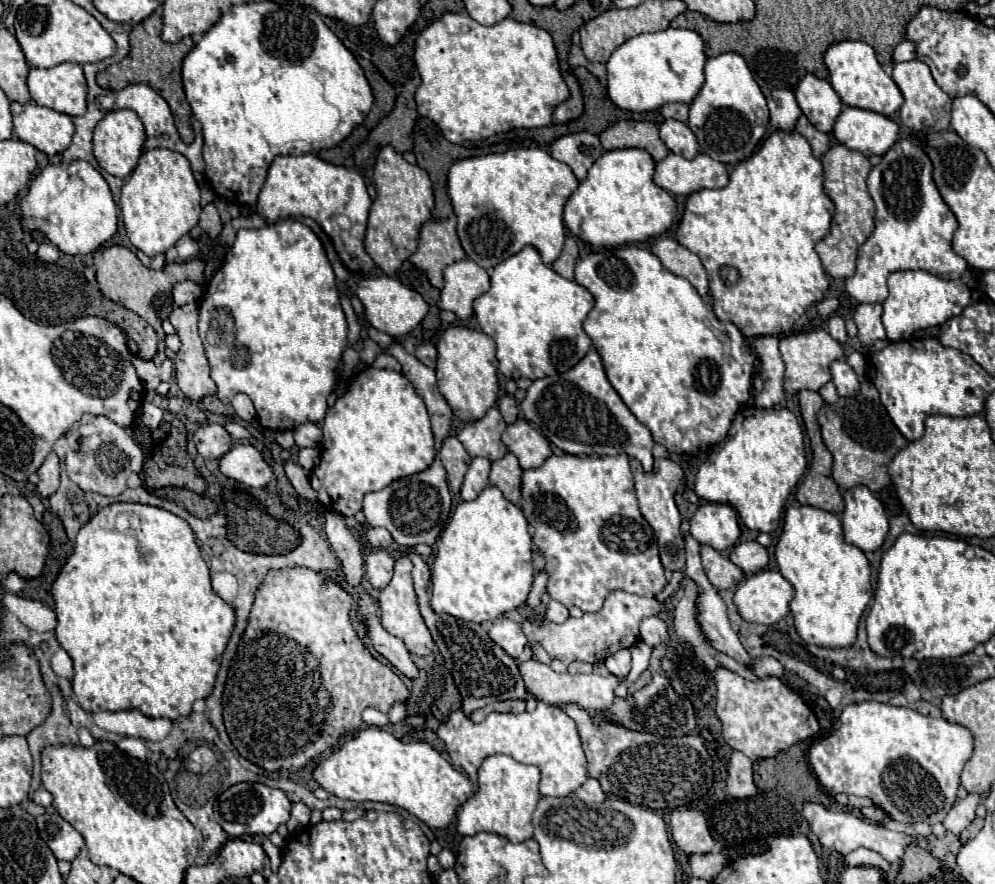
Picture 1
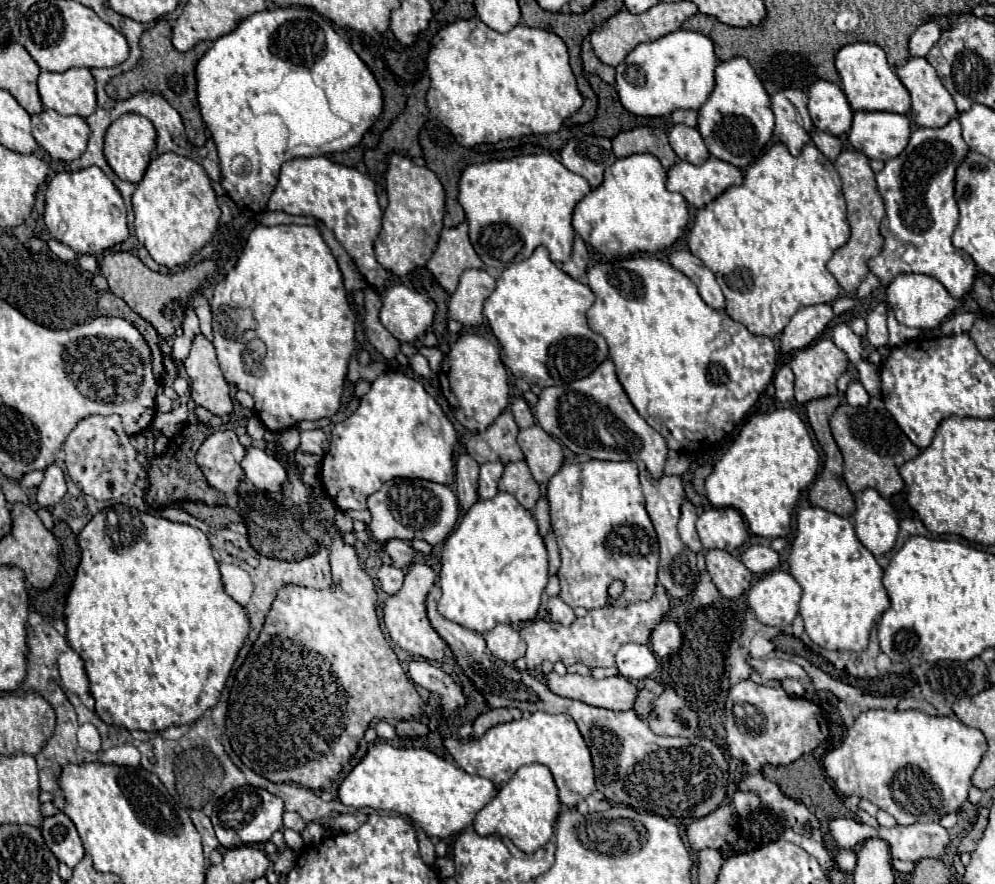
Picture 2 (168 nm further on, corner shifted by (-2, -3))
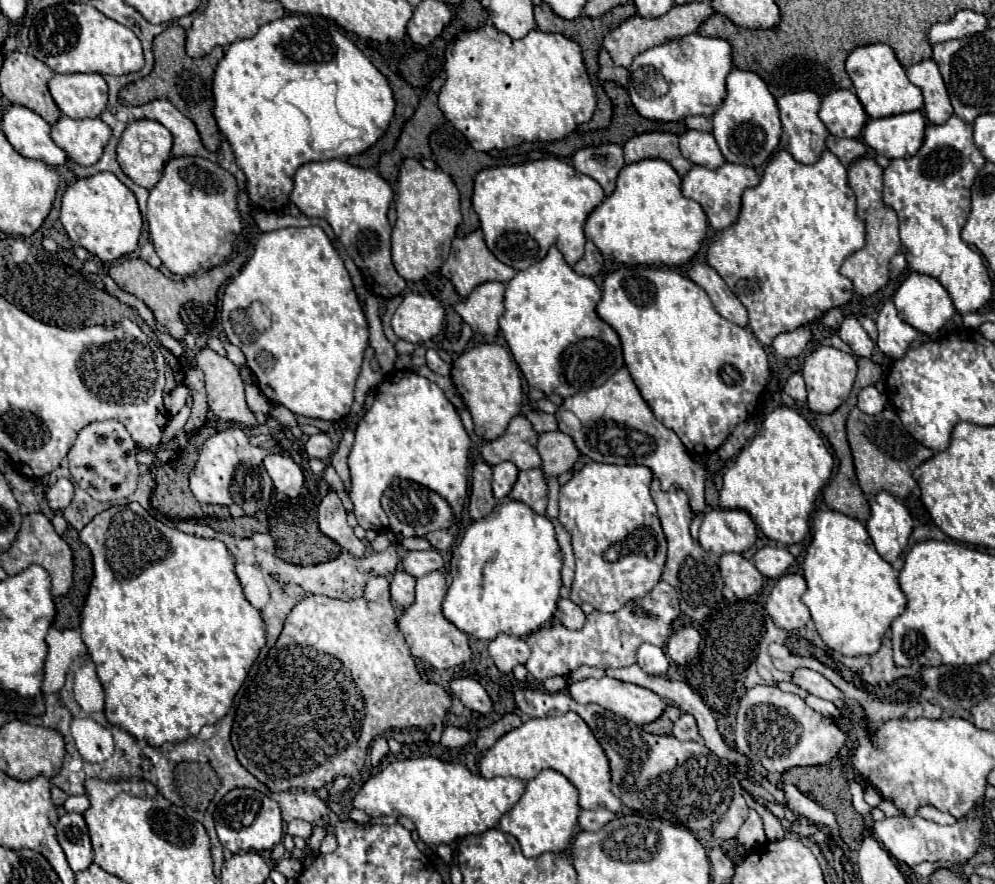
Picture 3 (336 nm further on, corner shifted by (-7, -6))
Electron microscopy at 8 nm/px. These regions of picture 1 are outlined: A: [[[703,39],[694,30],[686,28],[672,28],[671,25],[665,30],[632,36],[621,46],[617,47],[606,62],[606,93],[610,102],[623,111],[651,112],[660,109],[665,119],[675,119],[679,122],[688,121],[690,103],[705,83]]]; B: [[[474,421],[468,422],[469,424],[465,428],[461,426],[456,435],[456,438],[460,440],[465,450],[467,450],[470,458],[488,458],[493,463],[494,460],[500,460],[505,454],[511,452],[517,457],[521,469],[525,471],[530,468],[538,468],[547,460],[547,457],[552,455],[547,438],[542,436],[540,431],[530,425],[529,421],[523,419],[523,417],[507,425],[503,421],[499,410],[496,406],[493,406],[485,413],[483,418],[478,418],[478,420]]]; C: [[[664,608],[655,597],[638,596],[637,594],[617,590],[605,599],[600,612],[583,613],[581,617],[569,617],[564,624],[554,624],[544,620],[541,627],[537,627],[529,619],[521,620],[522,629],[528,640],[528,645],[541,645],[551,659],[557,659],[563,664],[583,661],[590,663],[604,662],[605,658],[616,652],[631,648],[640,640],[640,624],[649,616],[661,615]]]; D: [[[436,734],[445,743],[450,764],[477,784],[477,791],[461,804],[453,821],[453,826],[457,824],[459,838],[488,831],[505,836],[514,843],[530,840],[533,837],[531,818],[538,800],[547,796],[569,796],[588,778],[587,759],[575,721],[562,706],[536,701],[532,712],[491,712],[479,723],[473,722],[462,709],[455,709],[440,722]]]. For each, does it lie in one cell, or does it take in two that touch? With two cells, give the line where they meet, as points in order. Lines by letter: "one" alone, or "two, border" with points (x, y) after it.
A: two, border (689, 104), (672, 101), (665, 103), (659, 108)
B: two, border (508, 425), (500, 435), (502, 444), (508, 451)
C: one
D: two, border (476, 780), (477, 769), (486, 757), (505, 753), (539, 771), (538, 788), (542, 796)

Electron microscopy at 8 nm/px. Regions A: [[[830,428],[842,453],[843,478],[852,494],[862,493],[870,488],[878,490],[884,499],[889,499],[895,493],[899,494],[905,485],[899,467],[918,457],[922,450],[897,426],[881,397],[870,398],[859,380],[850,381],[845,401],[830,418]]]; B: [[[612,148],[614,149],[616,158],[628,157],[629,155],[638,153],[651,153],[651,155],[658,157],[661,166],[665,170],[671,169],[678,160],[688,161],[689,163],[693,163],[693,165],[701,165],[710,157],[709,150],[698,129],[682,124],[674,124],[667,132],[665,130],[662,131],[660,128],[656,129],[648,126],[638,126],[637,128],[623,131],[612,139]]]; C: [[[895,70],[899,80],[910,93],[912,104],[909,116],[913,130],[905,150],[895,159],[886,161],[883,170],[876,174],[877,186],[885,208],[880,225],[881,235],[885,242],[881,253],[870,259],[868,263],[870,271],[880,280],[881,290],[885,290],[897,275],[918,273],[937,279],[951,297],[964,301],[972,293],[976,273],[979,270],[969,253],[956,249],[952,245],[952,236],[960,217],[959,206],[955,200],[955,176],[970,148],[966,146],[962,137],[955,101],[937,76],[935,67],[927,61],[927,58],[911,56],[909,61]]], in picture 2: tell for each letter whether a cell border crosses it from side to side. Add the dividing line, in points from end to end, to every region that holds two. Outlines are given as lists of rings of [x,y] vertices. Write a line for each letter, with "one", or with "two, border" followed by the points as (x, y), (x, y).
A: two, border (870, 398), (865, 406), (853, 406), (845, 400)
B: two, border (667, 132), (669, 145), (678, 159)
C: two, border (957, 118), (952, 117), (942, 126), (913, 127)

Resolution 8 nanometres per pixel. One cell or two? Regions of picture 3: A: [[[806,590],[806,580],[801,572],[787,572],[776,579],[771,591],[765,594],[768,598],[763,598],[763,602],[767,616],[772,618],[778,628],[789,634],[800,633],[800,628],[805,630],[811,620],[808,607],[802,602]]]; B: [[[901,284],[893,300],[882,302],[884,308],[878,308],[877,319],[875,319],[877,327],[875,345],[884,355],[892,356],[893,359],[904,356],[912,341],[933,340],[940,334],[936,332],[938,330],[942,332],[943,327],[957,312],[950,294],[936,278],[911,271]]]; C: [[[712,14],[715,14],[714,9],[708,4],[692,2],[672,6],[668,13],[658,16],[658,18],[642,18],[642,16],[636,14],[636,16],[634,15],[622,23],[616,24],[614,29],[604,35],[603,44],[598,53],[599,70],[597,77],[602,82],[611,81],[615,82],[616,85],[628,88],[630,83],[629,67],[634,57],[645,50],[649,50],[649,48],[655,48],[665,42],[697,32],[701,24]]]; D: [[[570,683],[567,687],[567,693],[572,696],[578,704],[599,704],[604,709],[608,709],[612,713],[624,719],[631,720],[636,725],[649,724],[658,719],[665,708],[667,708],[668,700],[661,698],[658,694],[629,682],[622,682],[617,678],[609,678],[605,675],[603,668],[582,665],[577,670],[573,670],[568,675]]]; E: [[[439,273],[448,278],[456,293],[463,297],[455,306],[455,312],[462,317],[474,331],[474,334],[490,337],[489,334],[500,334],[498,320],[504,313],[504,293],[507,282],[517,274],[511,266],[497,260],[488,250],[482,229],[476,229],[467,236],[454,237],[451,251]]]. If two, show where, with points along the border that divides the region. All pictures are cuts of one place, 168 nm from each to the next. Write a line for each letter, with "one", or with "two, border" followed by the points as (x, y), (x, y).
A: one
B: two, border (892, 300), (897, 315), (901, 319), (922, 333), (931, 334), (934, 337)
C: two, border (602, 46), (615, 63), (628, 69)
D: two, border (604, 675), (598, 678), (586, 677), (570, 682)
E: two, border (505, 284), (497, 280), (483, 281), (463, 298)

